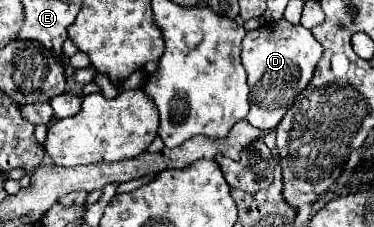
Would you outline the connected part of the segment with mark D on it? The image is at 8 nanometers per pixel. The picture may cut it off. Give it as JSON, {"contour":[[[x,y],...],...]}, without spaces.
{"contour":[[[286,19],[264,23],[248,31],[242,41],[242,65],[250,85],[250,111],[246,121],[256,129],[274,129],[288,111],[288,105],[306,89],[320,57],[322,47],[312,37],[310,29],[292,25]]]}

